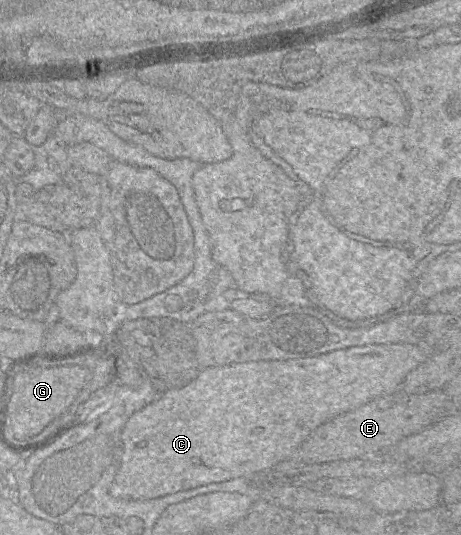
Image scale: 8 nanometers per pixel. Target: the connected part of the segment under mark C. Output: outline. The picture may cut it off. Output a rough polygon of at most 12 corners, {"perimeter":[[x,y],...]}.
{"perimeter":[[371,344],[204,368],[135,412],[112,497],[289,459],[433,353]]}

